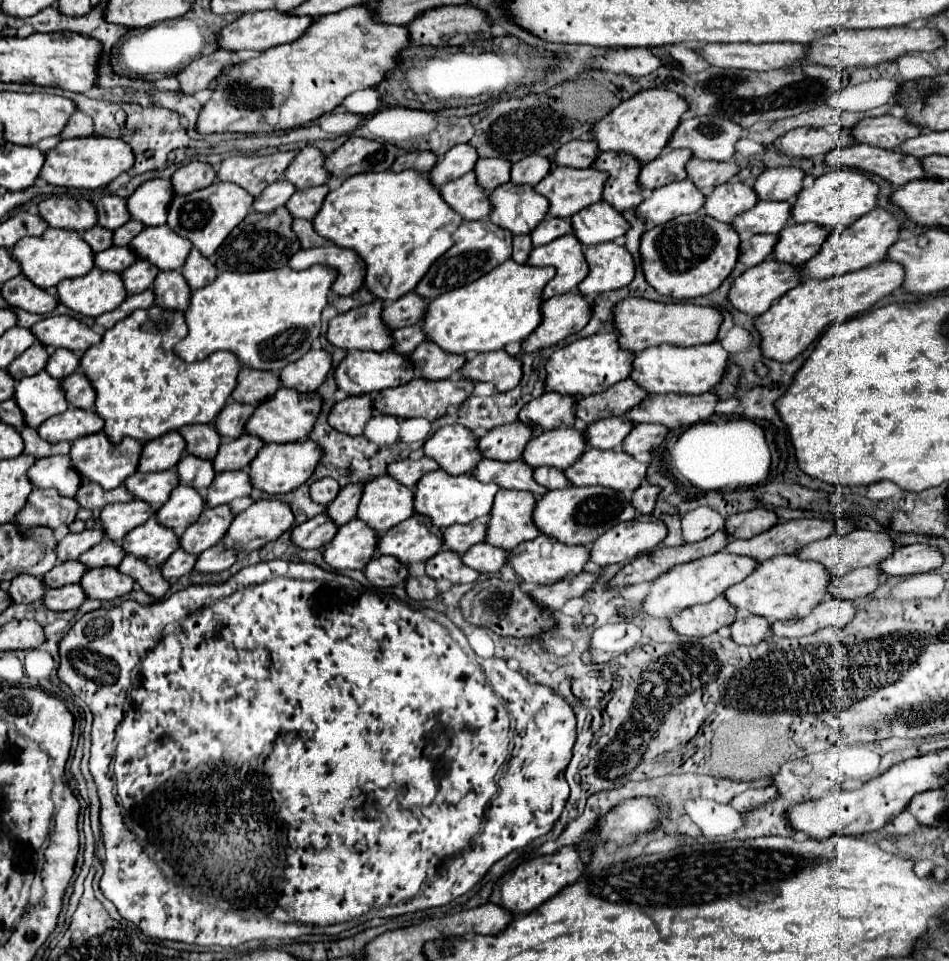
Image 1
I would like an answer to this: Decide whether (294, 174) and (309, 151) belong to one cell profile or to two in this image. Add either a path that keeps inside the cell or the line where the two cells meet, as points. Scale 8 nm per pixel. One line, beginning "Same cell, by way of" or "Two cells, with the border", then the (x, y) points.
Same cell, by way of (302, 163)

